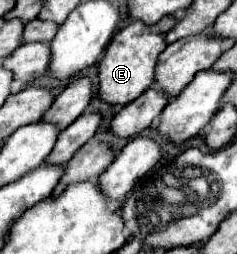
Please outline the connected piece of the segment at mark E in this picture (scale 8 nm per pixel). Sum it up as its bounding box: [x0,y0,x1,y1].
[97,17,175,105]

